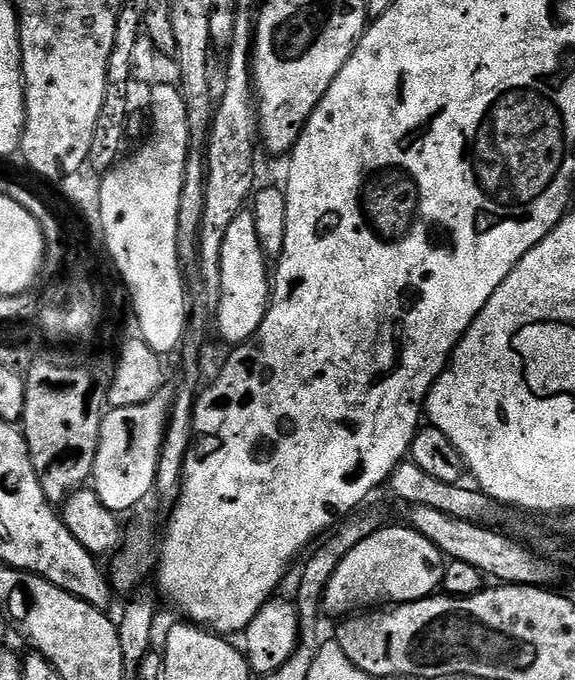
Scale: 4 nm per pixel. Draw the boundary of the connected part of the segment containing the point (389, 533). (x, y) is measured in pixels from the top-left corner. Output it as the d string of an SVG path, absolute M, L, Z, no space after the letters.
M411 526L381 527L380 531L375 532L370 538L358 542L358 546L354 546L354 550L350 550L350 554L342 558L338 570L334 570L328 588L324 592L323 611L336 616L335 618L344 618L349 614L359 613L361 610L371 609L373 606L395 606L409 604L415 600L424 600L441 587L445 563L446 557L438 550L438 546L422 538L422 534L418 534L415 528Z

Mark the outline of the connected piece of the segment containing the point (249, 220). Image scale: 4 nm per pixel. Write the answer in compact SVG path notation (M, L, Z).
M243 210L237 213L230 223L230 228L226 230L225 241L221 248L221 302L214 313L216 328L220 331L222 339L228 346L245 344L252 339L252 335L262 326L262 318L268 313L270 303L270 268L266 265L266 257L262 246L258 242L258 230L254 230L254 218L251 211Z

